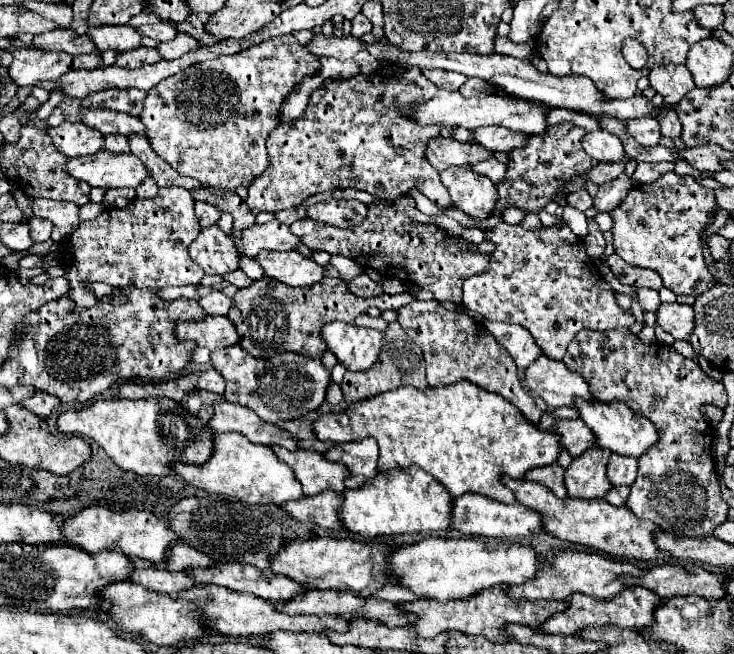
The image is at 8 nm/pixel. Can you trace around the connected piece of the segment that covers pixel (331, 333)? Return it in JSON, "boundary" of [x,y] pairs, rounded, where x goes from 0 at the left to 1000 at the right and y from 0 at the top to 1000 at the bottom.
{"boundary":[[[462,491],[446,494],[437,512],[446,537],[451,537],[473,567],[503,564],[511,555],[522,521],[519,506]]]}

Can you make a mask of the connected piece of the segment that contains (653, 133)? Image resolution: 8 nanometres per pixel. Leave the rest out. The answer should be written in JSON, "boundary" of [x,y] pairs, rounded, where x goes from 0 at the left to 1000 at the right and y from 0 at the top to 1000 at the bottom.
{"boundary":[[[876,179],[876,182],[854,182],[851,194],[860,209],[865,209],[873,222],[890,225],[898,219],[898,188],[892,179]]]}

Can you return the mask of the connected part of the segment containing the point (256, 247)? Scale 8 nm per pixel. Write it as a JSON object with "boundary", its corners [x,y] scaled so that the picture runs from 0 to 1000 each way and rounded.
{"boundary":[[[366,338],[358,344],[342,344],[331,353],[328,362],[315,356],[323,387],[331,393],[347,393],[356,381],[366,384],[399,384],[407,375],[407,365],[394,353],[391,344],[380,338]]]}

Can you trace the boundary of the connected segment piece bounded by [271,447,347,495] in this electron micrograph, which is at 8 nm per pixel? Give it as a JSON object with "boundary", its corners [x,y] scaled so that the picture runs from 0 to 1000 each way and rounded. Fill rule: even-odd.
{"boundary":[[[369,683],[369,687],[383,705],[388,705],[399,717],[416,757],[432,757],[446,748],[465,754],[470,748],[467,735],[473,729],[473,714],[467,714],[465,708],[451,708],[440,702],[437,693],[424,687],[407,687],[407,690],[391,690],[386,683]]]}

